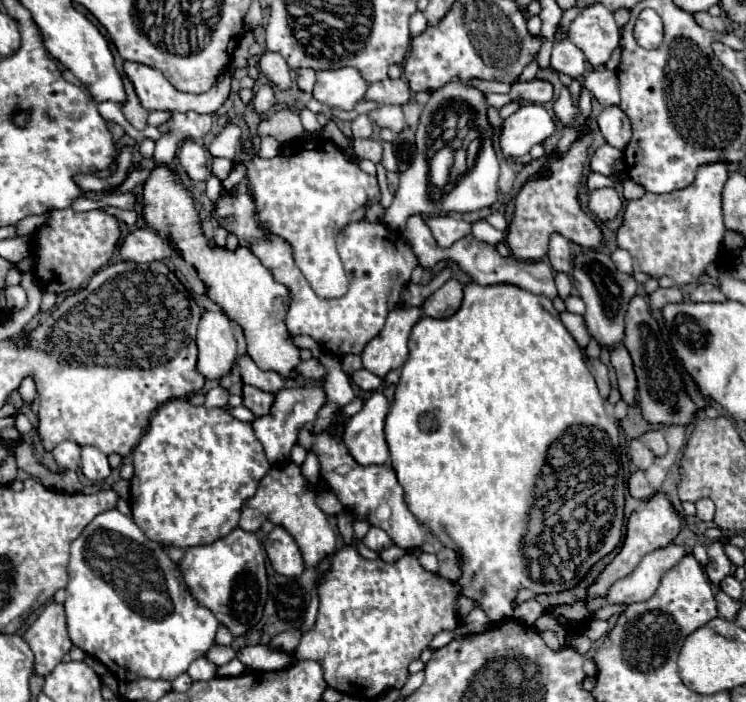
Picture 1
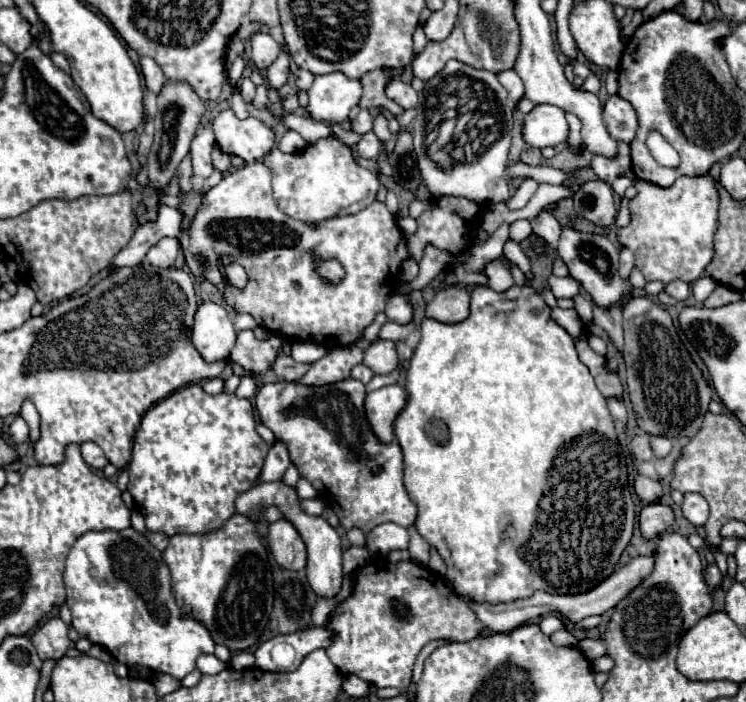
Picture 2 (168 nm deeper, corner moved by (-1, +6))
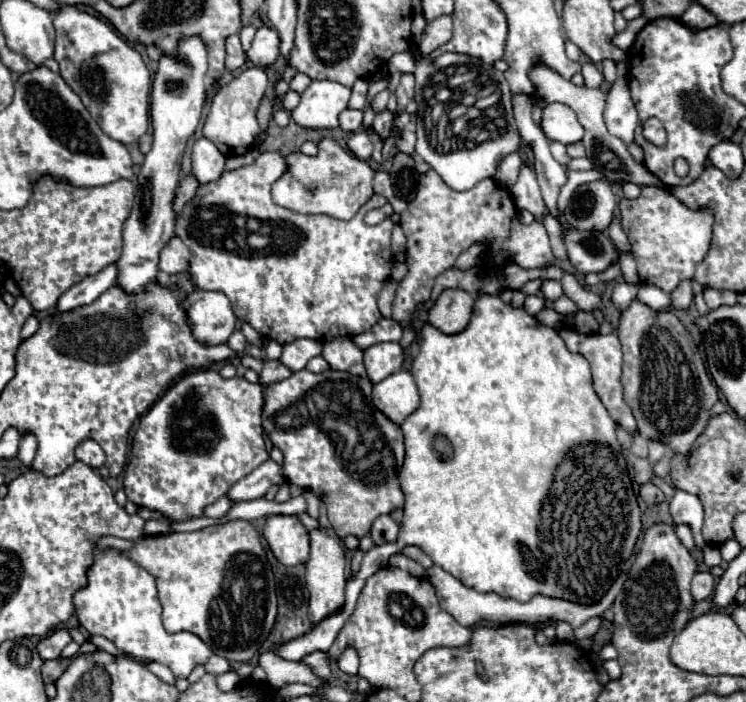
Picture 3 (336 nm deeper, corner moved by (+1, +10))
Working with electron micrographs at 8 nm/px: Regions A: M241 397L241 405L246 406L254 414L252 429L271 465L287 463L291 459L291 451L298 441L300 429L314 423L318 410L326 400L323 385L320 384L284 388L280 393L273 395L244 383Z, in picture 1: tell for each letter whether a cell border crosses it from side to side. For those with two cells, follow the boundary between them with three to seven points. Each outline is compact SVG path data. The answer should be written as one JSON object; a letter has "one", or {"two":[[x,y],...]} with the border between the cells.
{"A":{"two":[[275,395],[268,411],[254,417]]}}

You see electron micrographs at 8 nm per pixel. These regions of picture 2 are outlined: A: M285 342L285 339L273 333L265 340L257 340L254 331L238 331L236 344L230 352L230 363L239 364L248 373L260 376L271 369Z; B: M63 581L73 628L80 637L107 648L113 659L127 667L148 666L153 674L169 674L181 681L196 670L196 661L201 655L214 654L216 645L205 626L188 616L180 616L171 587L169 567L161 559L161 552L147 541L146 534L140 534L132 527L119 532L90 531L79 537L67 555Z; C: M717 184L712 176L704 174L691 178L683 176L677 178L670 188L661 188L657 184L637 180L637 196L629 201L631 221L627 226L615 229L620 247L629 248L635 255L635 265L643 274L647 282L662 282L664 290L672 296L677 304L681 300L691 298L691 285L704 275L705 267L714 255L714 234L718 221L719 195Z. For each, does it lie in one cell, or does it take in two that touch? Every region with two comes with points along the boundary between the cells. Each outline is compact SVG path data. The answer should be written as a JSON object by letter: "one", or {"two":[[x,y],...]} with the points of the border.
{"A":"one","B":"one","C":{"two":[[664,285],[673,279],[682,279],[690,285]]}}

